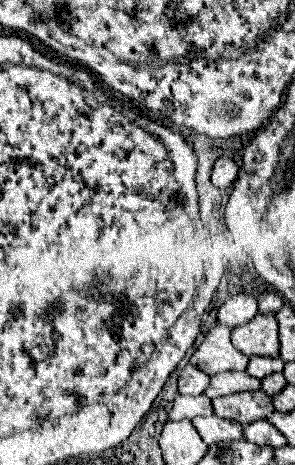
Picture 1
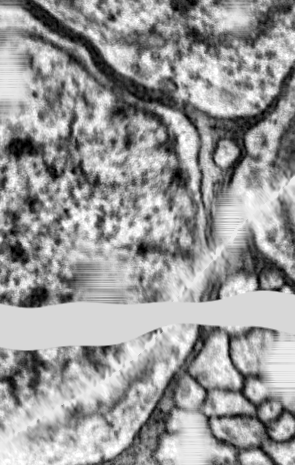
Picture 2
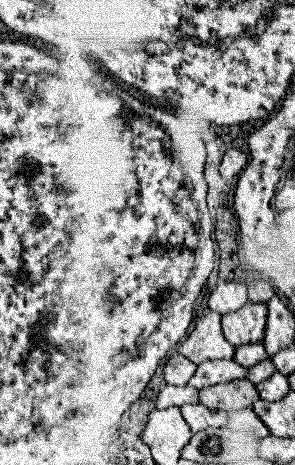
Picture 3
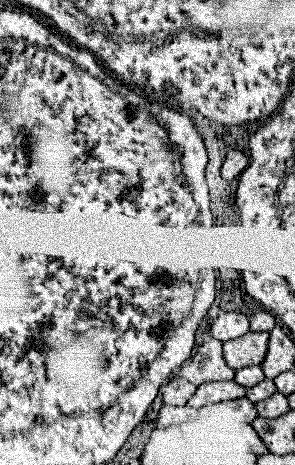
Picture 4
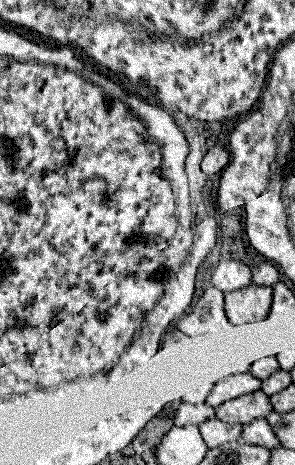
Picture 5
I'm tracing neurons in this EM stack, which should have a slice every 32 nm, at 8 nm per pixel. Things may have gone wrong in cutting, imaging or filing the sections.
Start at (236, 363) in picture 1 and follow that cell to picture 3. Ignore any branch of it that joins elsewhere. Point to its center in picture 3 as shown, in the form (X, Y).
(208, 343)

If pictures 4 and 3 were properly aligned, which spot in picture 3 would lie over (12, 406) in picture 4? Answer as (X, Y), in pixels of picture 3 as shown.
(13, 412)

